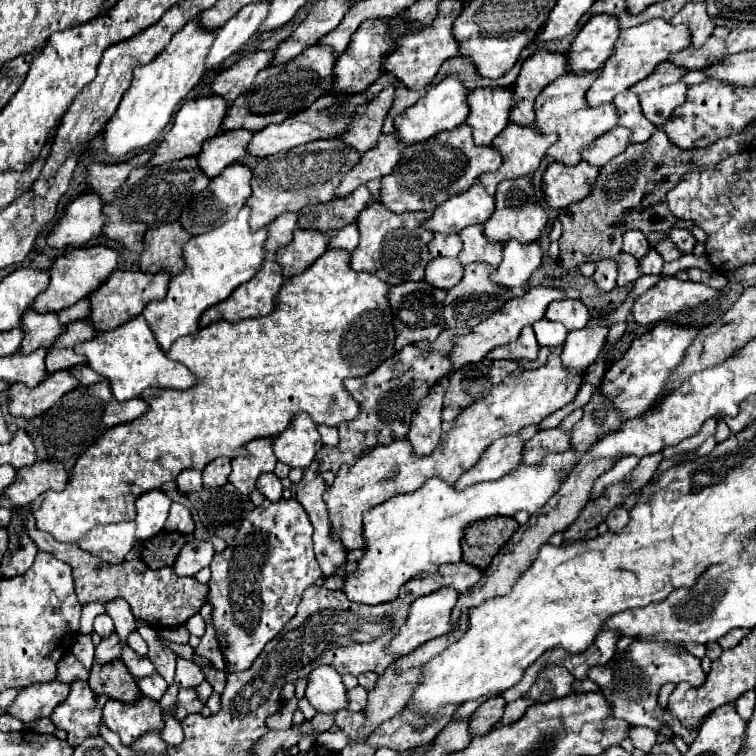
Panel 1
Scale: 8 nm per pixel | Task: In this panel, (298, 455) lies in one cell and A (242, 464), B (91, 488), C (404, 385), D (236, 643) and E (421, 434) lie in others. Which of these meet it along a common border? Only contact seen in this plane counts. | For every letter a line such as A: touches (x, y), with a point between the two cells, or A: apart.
A: touches (274, 451)
B: touches (294, 416)
C: touches (314, 458)
D: apart
E: apart

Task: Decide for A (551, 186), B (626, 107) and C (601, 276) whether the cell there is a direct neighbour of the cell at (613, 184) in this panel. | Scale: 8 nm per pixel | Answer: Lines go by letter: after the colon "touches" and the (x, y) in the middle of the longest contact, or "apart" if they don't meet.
A: touches (587, 194)
B: touches (649, 138)
C: touches (605, 257)

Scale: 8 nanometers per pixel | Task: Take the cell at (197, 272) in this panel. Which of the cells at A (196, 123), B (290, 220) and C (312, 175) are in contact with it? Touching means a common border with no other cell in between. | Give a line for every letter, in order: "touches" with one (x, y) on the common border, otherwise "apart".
A: apart
B: touches (265, 242)
C: touches (248, 221)

